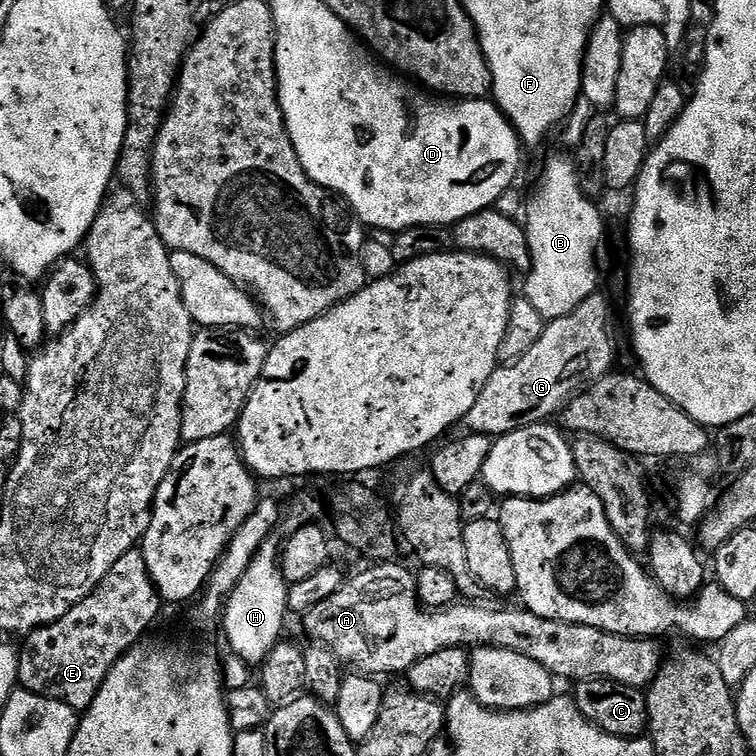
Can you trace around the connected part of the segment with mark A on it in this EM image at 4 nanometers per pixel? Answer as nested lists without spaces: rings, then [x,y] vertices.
[[[380,562],[375,566],[368,566],[365,572],[360,572],[356,577],[349,579],[342,586],[342,590],[338,590],[338,594],[334,594],[330,598],[326,598],[326,602],[322,602],[319,606],[314,606],[314,610],[303,613],[304,628],[312,635],[311,639],[318,644],[325,644],[337,658],[341,665],[350,667],[357,673],[373,678],[385,678],[384,676],[392,676],[395,672],[400,674],[407,673],[410,666],[414,666],[414,662],[418,662],[422,658],[426,658],[426,654],[438,654],[438,650],[443,648],[458,648],[461,646],[487,646],[490,648],[505,648],[506,650],[514,650],[518,654],[526,654],[526,658],[534,658],[534,662],[538,662],[538,666],[542,666],[554,678],[560,676],[564,680],[572,680],[571,682],[579,682],[582,680],[609,680],[610,682],[622,682],[622,686],[634,686],[635,688],[644,690],[648,685],[655,680],[656,675],[660,672],[660,665],[664,663],[665,653],[660,653],[660,648],[655,639],[641,638],[639,636],[619,636],[618,634],[610,634],[598,630],[594,626],[582,626],[581,624],[567,624],[561,620],[551,620],[550,618],[542,618],[538,614],[528,611],[523,606],[515,606],[516,608],[487,608],[484,604],[476,604],[480,602],[456,602],[446,608],[438,608],[429,610],[420,602],[420,597],[416,595],[416,577],[413,569],[403,568],[397,562]]]

